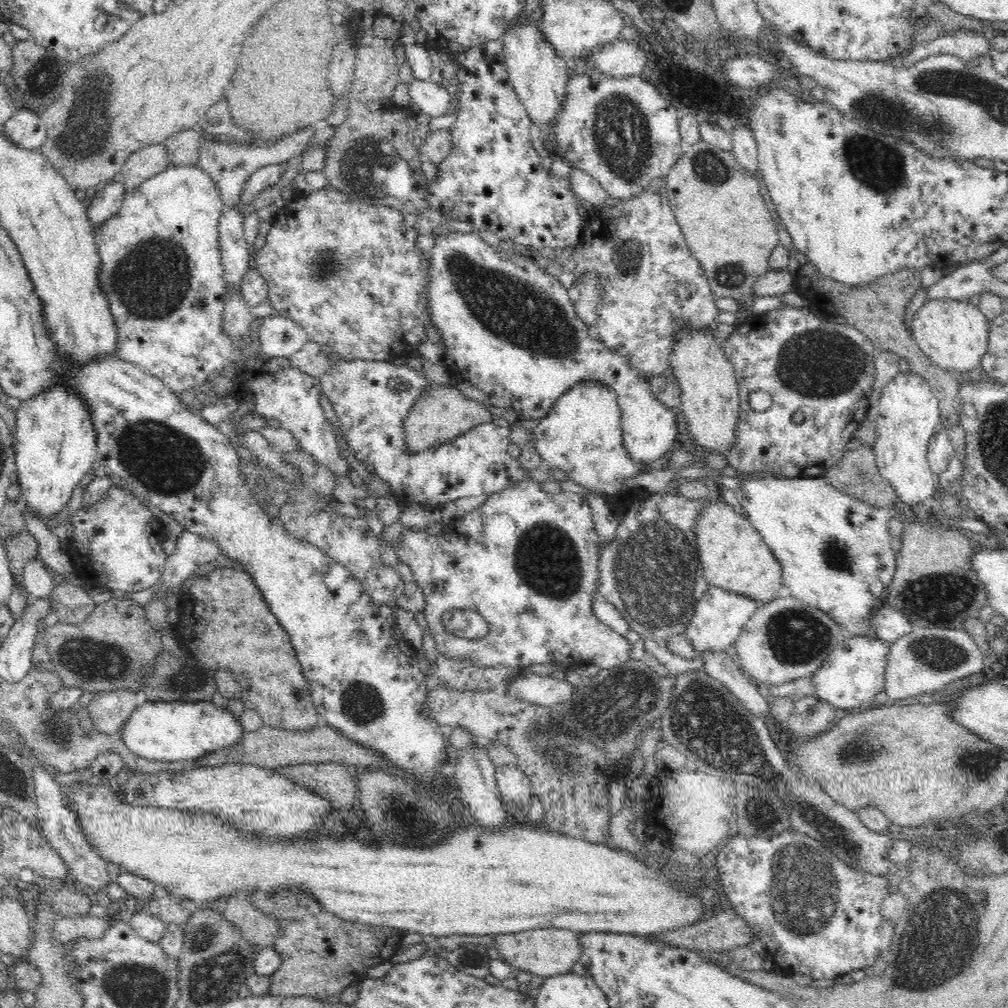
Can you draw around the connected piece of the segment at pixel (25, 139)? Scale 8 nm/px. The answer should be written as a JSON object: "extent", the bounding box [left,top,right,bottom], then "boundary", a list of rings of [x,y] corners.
{"extent":[3,106,47,151],"boundary":[[[19,106],[12,118],[4,123],[3,132],[14,144],[40,151],[47,137],[46,129],[38,112]]]}

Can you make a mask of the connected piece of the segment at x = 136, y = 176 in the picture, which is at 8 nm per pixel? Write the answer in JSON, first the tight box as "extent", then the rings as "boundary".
{"extent":[121,143,170,191],"boundary":[[[165,143],[140,148],[128,156],[128,161],[121,168],[124,175],[122,184],[127,191],[133,191],[168,168],[170,160]]]}

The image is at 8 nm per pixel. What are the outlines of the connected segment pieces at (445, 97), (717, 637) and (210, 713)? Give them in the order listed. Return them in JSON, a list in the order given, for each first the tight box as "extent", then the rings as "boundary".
[{"extent":[407,79,454,116],"boundary":[[[414,79],[407,85],[412,100],[412,108],[428,116],[444,116],[454,108],[451,100],[451,85],[436,84],[431,81]]]},{"extent":[684,585,759,655],"boundary":[[[709,585],[708,590],[696,601],[694,614],[684,630],[684,635],[695,646],[699,655],[704,652],[726,654],[730,646],[738,640],[737,636],[742,632],[743,626],[756,614],[759,607],[752,598]]]},{"extent":[118,699,246,764],"boundary":[[[141,699],[138,708],[118,733],[136,756],[182,764],[238,742],[246,731],[240,724],[240,720],[234,718],[228,708],[218,708],[213,702],[150,702]]]}]

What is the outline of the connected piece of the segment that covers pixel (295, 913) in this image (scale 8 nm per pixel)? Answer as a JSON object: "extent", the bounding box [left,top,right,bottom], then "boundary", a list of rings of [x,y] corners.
{"extent":[259,888,403,999],"boundary":[[[298,888],[274,894],[270,898],[274,898],[272,908],[259,906],[262,912],[280,923],[272,948],[280,954],[281,963],[269,976],[269,989],[265,994],[270,996],[284,998],[310,995],[314,999],[330,999],[339,995],[352,980],[365,978],[373,965],[392,959],[402,945],[403,933],[396,928],[384,930],[384,927],[376,928],[336,918],[322,910],[314,896]]]}

